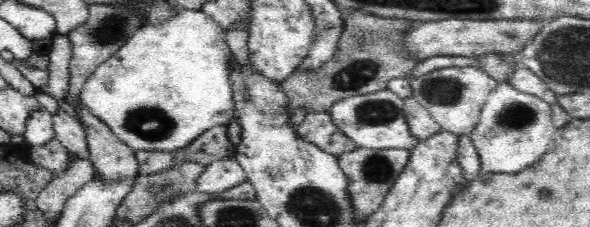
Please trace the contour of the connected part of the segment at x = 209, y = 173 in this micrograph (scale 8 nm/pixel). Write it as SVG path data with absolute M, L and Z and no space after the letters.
M235 158L218 160L207 166L203 176L198 179L196 191L218 194L246 181L246 172Z

